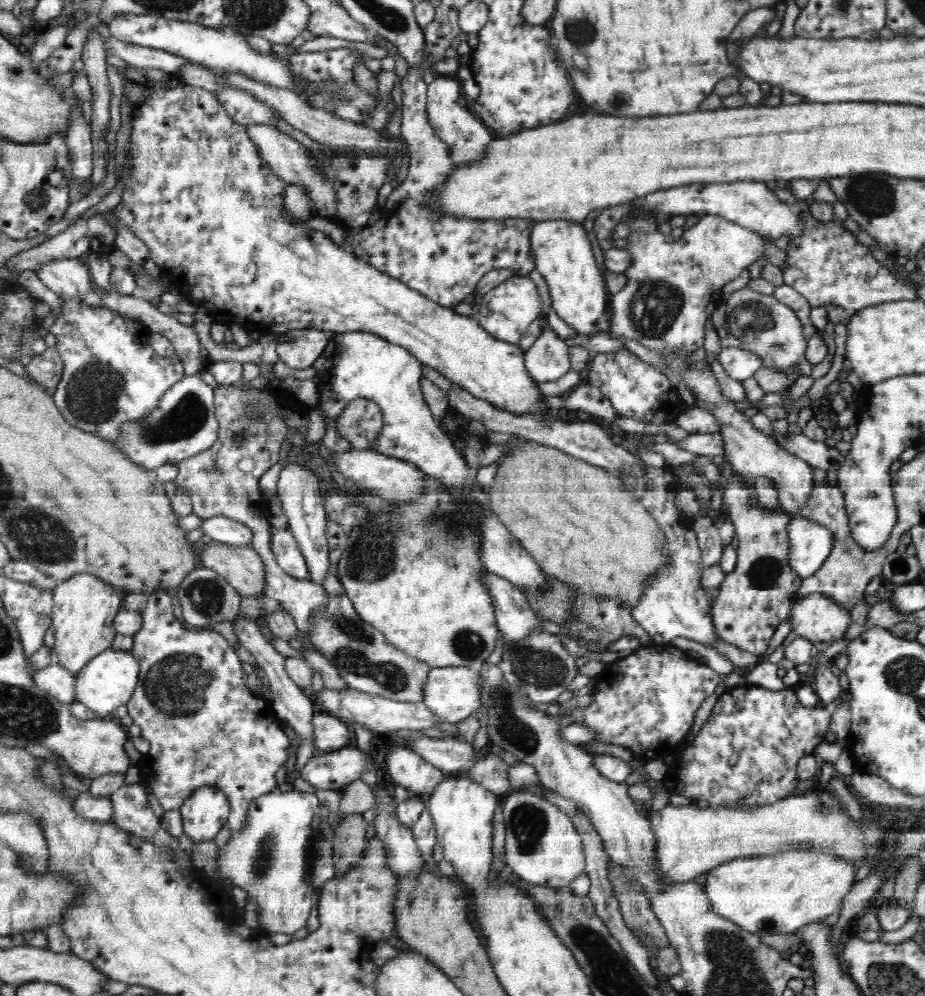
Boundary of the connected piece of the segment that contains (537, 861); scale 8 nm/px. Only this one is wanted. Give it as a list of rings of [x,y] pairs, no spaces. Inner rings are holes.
[[[518,790],[506,798],[502,811],[506,826],[506,870],[528,882],[552,889],[568,887],[574,878],[585,872],[582,837],[558,806],[532,790]]]

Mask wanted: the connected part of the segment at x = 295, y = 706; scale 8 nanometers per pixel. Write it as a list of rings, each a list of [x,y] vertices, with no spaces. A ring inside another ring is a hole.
[[[238,614],[231,622],[241,646],[246,648],[248,652],[251,652],[251,654],[255,656],[257,664],[263,669],[263,672],[269,680],[270,701],[274,707],[276,718],[287,721],[287,724],[291,726],[296,733],[299,746],[296,749],[297,757],[294,766],[301,774],[301,770],[304,768],[304,765],[308,760],[318,753],[318,748],[314,746],[314,741],[312,741],[311,738],[312,718],[314,718],[315,714],[314,706],[312,706],[313,698],[303,691],[290,678],[290,675],[286,673],[286,669],[284,668],[286,657],[280,655],[280,653],[274,649],[274,645],[264,638],[264,635],[258,628],[256,621]]]

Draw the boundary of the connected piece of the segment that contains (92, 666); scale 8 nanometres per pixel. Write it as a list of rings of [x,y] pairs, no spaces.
[[[105,650],[89,660],[75,675],[76,701],[82,702],[98,717],[105,717],[115,712],[119,706],[127,704],[135,691],[140,674],[138,659],[131,651]]]

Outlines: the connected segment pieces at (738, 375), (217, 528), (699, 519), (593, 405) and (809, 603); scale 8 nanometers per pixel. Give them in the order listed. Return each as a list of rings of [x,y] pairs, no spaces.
[[[724,347],[719,355],[719,361],[726,374],[739,383],[750,380],[758,370],[764,367],[758,355],[733,347]]]
[[[222,515],[203,519],[200,528],[212,540],[232,546],[249,546],[253,538],[252,531],[245,524]]]
[[[701,513],[693,517],[693,529],[697,536],[704,566],[711,567],[719,564],[725,546],[718,533],[718,524],[712,519],[710,513]]]
[[[589,384],[574,388],[562,397],[560,404],[567,410],[584,410],[610,422],[619,417],[610,400],[598,388]]]
[[[812,594],[794,602],[789,617],[791,628],[798,637],[807,638],[813,643],[838,642],[848,630],[850,611],[828,597]]]

